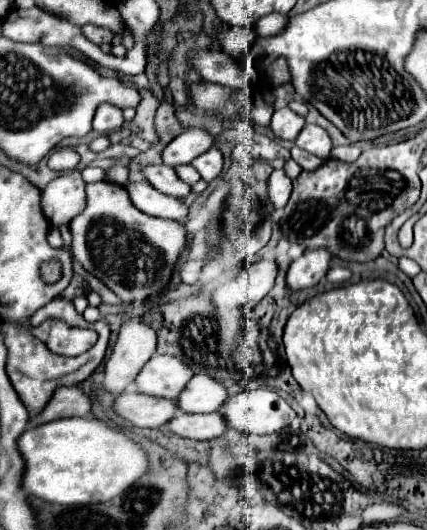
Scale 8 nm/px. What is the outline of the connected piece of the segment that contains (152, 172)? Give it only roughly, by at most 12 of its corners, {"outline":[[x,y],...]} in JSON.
{"outline":[[147,165],[141,173],[157,191],[183,199],[191,187],[173,167]]}

